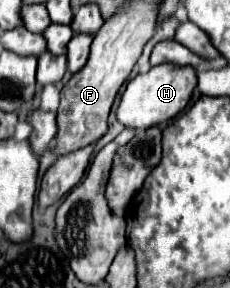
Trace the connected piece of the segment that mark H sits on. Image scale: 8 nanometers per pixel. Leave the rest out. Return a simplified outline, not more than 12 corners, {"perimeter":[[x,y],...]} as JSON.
{"perimeter":[[173,62],[137,74],[117,118],[145,130],[175,118],[197,72]]}

